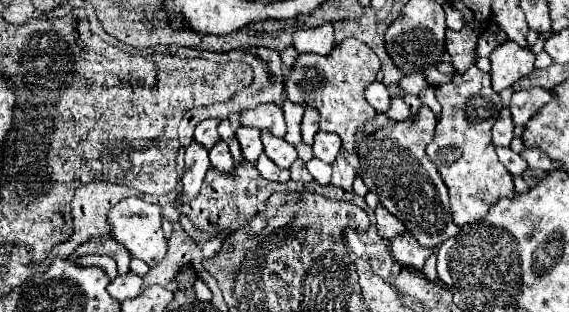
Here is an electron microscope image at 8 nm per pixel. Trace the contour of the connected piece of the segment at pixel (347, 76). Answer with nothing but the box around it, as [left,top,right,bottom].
[285,39,379,151]

